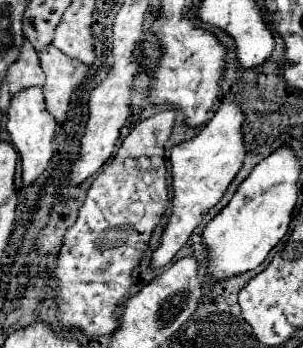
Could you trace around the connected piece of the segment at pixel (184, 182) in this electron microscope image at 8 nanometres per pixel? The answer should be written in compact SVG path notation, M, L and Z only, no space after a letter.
M237 102L221 104L215 116L201 128L201 132L195 138L173 146L171 156L169 156L171 174L173 174L173 192L175 192L173 212L163 232L161 246L151 256L153 268L163 268L173 260L173 256L185 246L193 230L201 224L207 210L213 208L221 200L227 186L241 170L243 158L245 158L243 122L245 122L245 114Z

